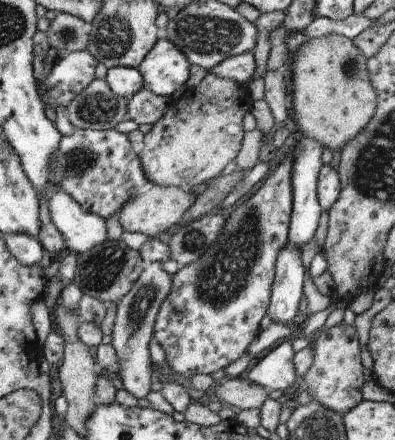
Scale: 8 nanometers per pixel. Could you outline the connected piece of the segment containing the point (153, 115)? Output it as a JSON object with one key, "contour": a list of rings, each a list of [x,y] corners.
{"contour":[[[143,85],[132,95],[131,99],[126,101],[127,119],[131,119],[137,125],[141,123],[152,125],[165,113],[170,102],[166,96],[153,95]]]}

